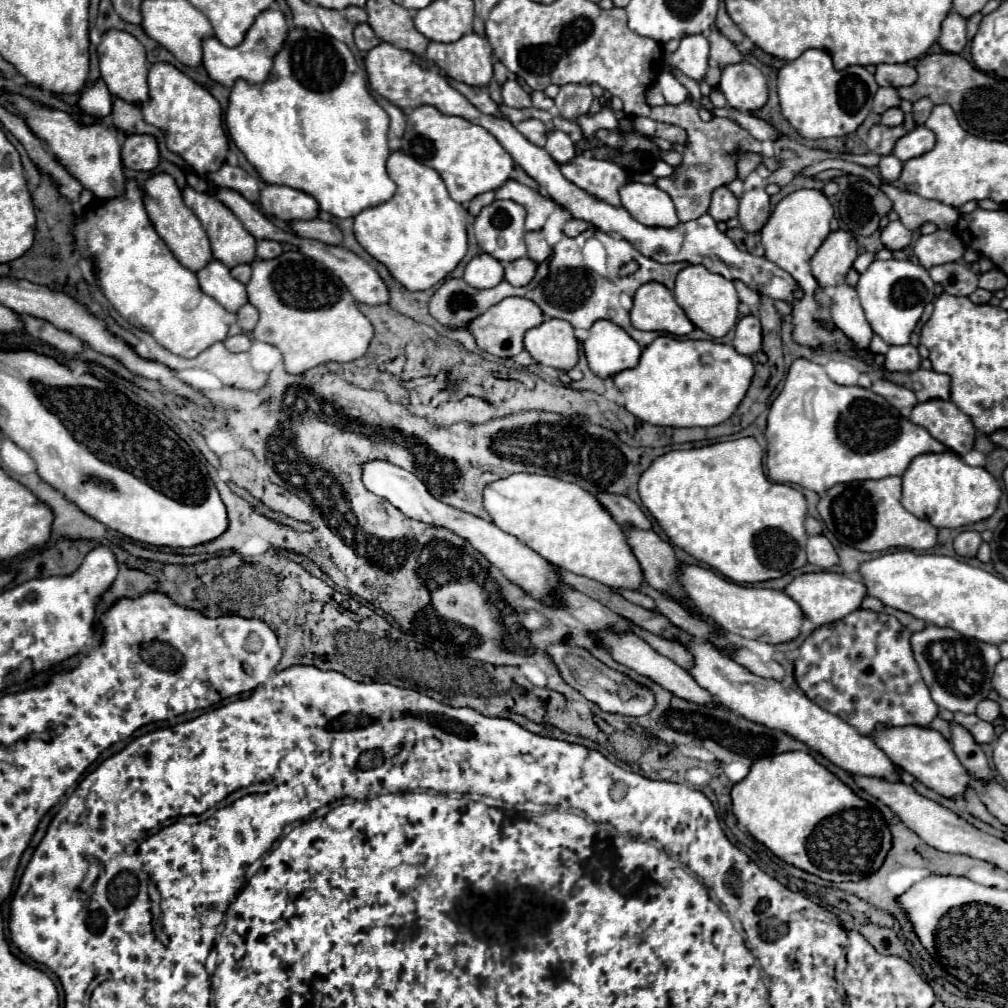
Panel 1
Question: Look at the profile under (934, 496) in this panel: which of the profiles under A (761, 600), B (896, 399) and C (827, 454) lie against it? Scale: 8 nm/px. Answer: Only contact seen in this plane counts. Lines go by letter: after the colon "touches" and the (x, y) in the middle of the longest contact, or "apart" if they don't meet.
A: apart
B: apart
C: touches (922, 454)

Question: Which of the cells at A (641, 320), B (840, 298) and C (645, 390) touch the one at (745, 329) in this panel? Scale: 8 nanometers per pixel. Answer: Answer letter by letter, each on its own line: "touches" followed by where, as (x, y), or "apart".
A: apart
B: apart
C: touches (738, 351)

